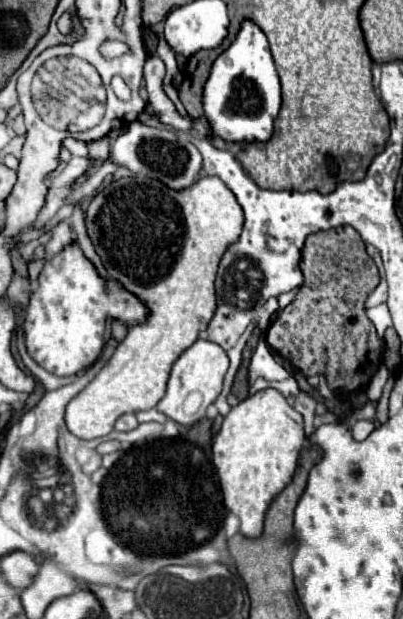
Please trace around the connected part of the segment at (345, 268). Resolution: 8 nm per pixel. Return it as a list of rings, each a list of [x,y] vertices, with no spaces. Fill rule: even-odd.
[[[351,228],[347,230],[347,234],[319,234],[319,238],[307,238],[305,240],[305,246],[301,250],[301,272],[303,272],[303,286],[299,288],[297,292],[297,300],[291,302],[285,310],[281,310],[275,318],[275,322],[271,324],[271,328],[267,330],[267,342],[271,344],[271,348],[275,348],[281,356],[289,358],[293,366],[297,366],[305,376],[313,376],[313,374],[327,374],[327,382],[331,386],[331,390],[335,392],[341,392],[341,390],[347,390],[347,392],[355,392],[359,388],[363,388],[363,384],[369,382],[369,374],[367,374],[367,368],[369,368],[369,358],[363,360],[363,356],[351,356],[351,350],[347,348],[349,354],[345,354],[345,348],[343,344],[347,342],[341,342],[341,338],[361,338],[361,340],[371,340],[371,358],[381,354],[383,350],[383,342],[379,340],[377,332],[375,332],[375,326],[371,324],[371,320],[367,318],[365,314],[365,300],[367,296],[373,292],[373,288],[379,284],[379,272],[377,272],[377,266],[375,262],[371,260],[371,256],[367,254],[365,250],[365,242],[363,238]],[[329,342],[333,342],[333,362],[329,362],[329,358],[325,358],[325,354],[329,354],[329,350],[325,350],[325,346],[329,346]]]

